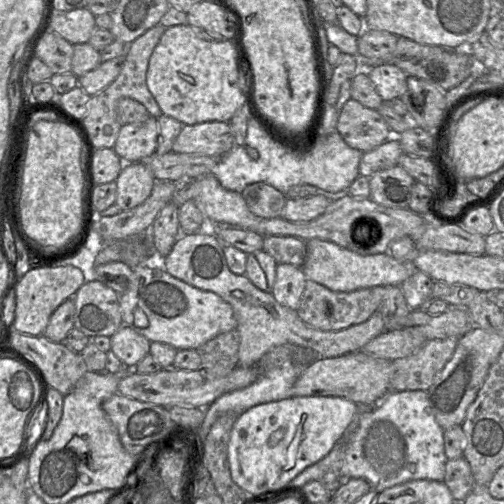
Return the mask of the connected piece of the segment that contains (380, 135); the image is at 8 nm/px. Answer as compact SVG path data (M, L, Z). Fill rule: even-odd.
M352 98L342 108L337 131L349 147L363 153L375 149L393 136L377 110L367 108Z

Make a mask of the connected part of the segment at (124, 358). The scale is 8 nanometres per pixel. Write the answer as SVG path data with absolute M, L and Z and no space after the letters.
M122 325L111 336L111 350L128 368L135 368L150 353L150 343L145 336L127 325Z

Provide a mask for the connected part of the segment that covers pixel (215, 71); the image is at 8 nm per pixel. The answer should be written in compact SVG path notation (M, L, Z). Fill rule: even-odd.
M188 24L165 29L150 57L146 83L162 114L182 125L229 122L245 104L233 41L205 41Z

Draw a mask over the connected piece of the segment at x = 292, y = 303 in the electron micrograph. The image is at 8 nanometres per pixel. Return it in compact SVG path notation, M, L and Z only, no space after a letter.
M287 263L277 264L275 282L271 293L278 303L297 310L306 280L302 267Z

